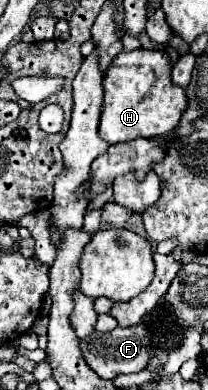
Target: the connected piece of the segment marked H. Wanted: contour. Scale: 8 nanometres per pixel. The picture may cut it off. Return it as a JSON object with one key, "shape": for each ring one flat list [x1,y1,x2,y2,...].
{"shape":[[145,48,119,52,103,76,103,110,99,120,99,136,109,144,133,138,163,136,177,126,183,108,187,108,187,96,183,88,173,86,169,56,165,52]]}

